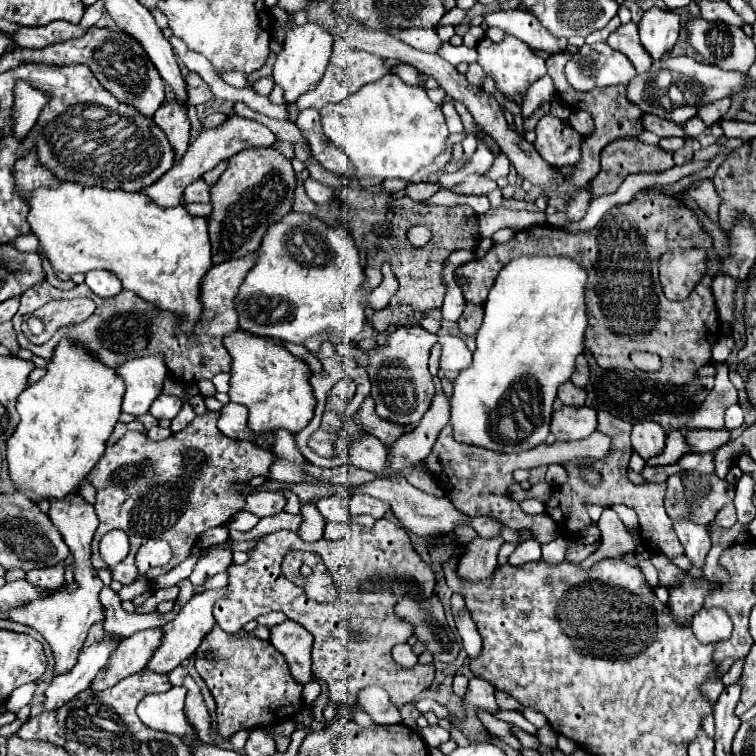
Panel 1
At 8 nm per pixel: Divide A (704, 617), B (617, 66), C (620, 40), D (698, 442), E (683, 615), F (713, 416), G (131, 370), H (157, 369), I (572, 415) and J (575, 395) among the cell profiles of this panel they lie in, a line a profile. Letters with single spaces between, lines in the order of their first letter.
A
B
C
D
E
F
G H
I
J

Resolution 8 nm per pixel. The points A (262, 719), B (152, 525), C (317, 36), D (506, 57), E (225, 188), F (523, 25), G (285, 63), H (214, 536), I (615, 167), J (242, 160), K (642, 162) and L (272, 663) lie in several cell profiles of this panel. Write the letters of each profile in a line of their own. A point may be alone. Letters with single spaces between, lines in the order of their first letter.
A L
B
C G
D
E J
F
H
I K

